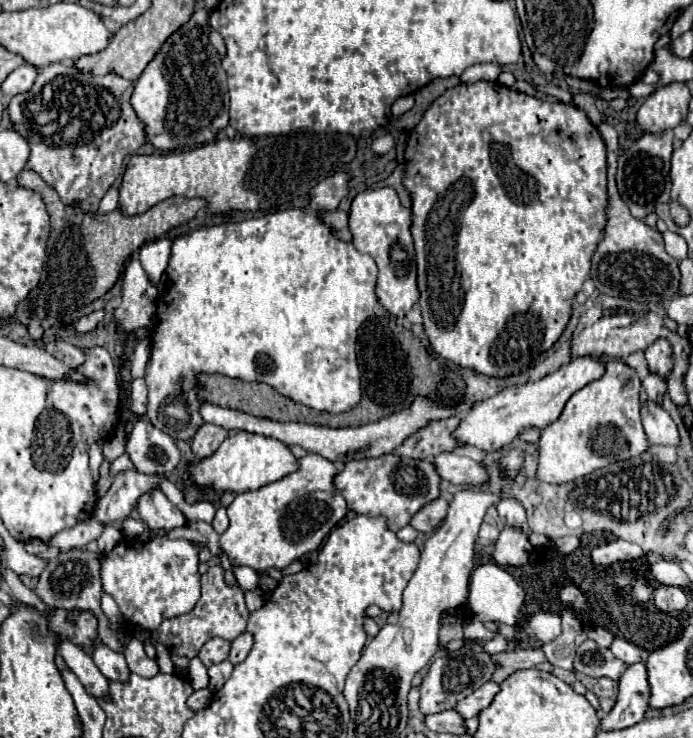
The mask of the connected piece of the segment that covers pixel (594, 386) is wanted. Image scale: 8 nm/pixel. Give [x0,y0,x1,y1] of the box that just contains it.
[538,360,648,484]

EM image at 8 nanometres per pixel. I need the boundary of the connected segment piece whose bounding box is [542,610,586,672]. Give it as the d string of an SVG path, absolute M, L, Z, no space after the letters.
M564 610L562 612L562 634L550 642L544 644L542 650L546 654L546 660L558 668L564 670L574 670L572 668L572 660L576 656L576 648L586 640L586 632L582 630L576 612L572 610Z

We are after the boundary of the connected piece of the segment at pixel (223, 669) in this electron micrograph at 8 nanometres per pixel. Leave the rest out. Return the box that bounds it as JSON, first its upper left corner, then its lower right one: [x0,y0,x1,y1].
[208,660,232,692]

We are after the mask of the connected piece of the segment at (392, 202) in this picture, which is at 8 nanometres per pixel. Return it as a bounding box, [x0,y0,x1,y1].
[350,188,418,316]

